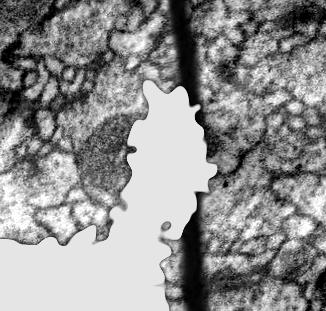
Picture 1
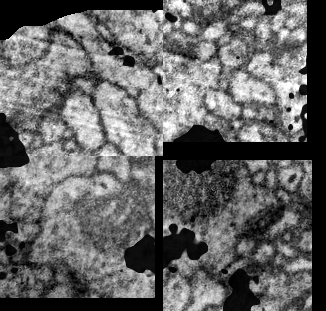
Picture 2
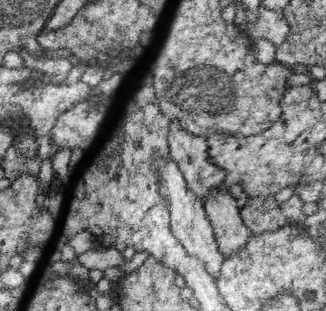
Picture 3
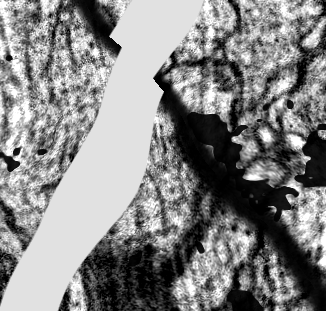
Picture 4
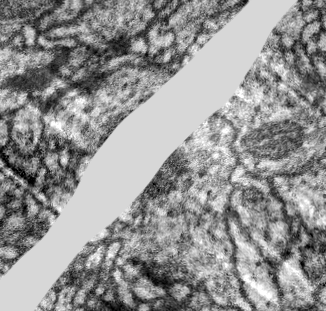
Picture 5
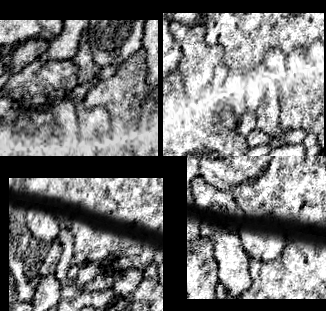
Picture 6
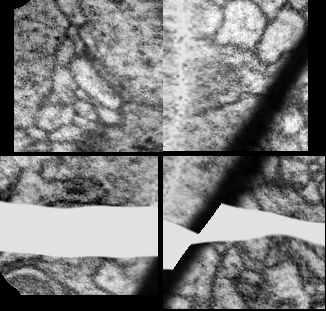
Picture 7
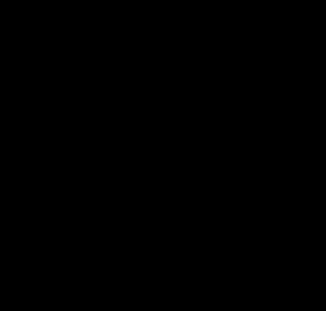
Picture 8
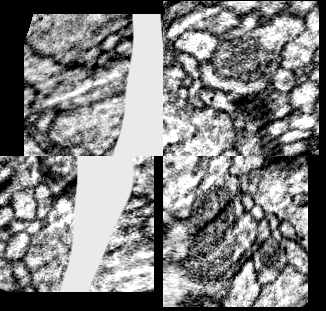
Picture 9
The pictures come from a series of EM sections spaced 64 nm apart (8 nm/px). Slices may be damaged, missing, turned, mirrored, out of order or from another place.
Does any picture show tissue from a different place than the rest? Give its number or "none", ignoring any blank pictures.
4

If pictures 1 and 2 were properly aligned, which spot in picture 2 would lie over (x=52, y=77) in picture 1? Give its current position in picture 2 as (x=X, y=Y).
(x=283, y=246)

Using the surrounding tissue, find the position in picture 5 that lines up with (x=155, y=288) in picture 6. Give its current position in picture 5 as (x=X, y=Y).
(x=203, y=301)

